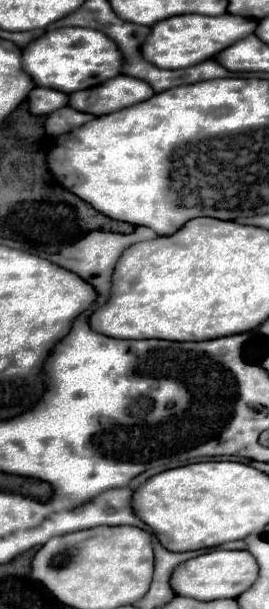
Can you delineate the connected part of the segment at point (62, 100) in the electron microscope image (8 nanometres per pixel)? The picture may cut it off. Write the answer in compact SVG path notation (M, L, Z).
M35 87L29 95L29 111L33 115L49 115L67 105L69 105L69 95L55 89Z

